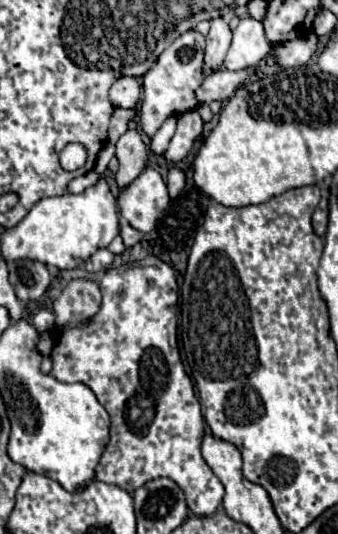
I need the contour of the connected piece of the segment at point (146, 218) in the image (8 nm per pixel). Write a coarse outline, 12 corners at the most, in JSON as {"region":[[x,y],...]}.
{"region":[[147,166],[119,190],[121,216],[151,232],[169,204],[167,186]]}

